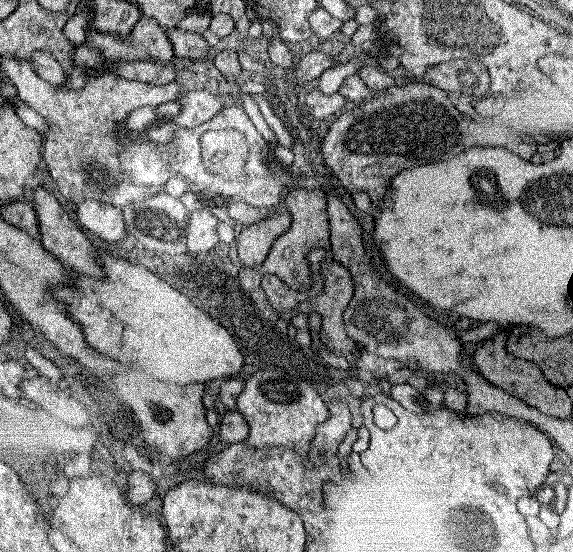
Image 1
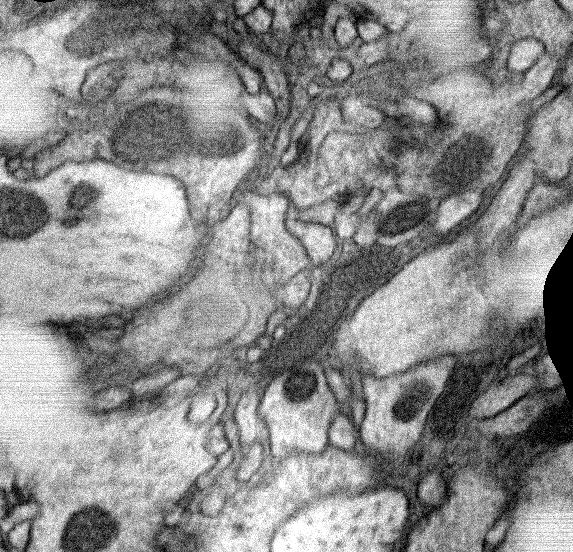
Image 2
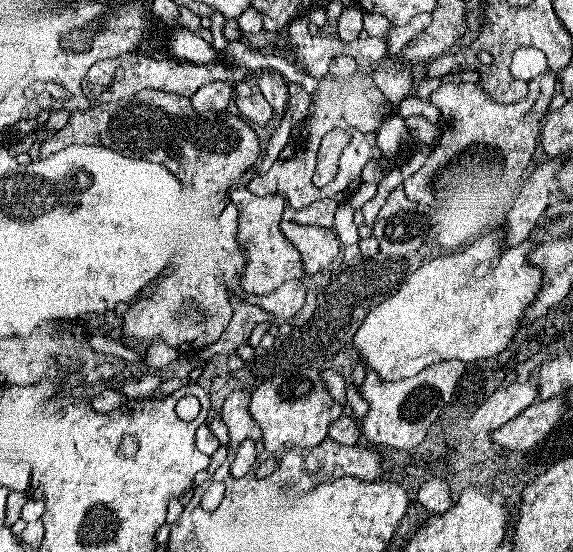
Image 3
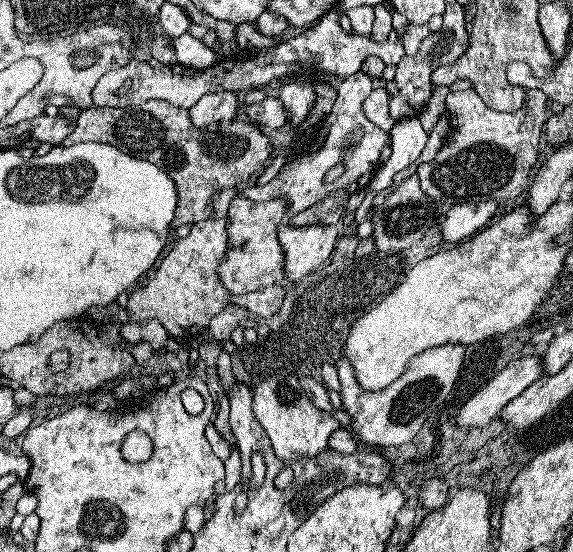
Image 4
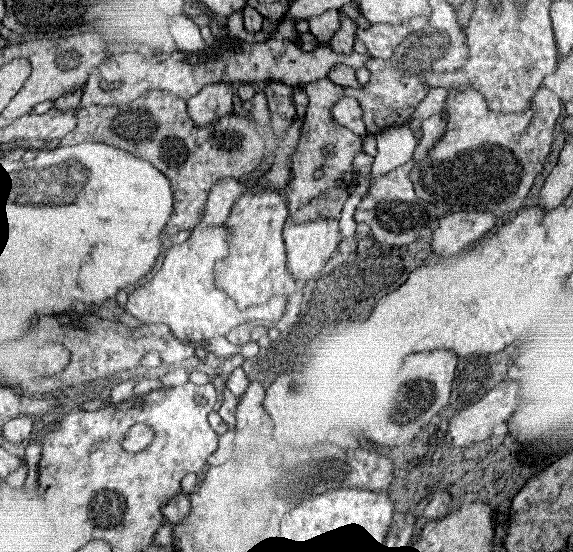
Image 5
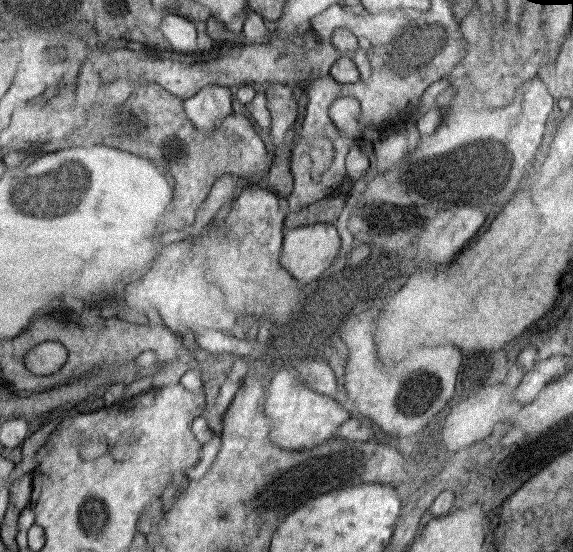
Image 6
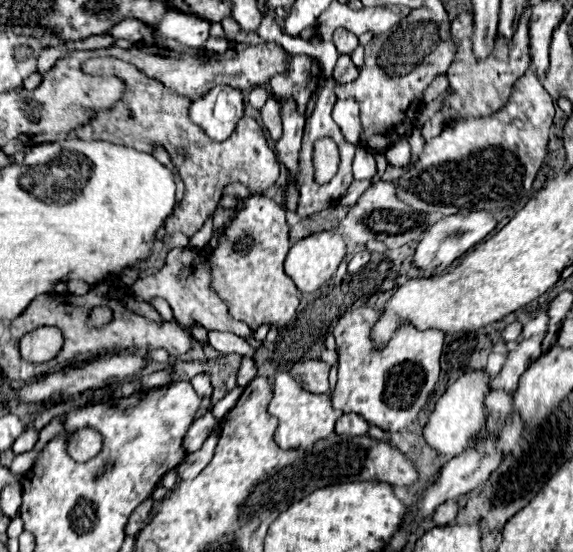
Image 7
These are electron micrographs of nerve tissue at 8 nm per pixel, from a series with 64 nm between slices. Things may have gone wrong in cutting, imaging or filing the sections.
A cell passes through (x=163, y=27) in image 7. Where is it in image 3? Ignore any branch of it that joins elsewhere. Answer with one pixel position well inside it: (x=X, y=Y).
(x=184, y=44)

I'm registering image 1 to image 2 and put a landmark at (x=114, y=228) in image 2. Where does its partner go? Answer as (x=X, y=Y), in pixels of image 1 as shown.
(x=458, y=216)

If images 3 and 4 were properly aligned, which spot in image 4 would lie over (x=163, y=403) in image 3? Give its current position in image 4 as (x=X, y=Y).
(x=169, y=400)

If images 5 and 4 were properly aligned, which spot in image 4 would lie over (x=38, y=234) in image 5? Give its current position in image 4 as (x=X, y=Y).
(x=47, y=231)

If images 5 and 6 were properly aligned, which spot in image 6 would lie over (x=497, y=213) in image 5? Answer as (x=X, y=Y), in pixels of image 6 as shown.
(x=489, y=207)

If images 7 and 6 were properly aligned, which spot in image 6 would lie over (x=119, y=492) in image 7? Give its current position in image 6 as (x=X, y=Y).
(x=128, y=489)

